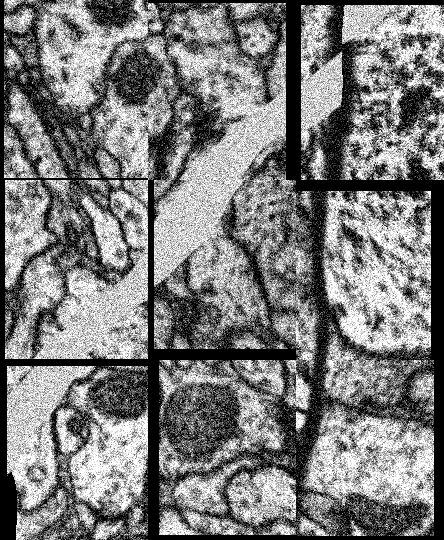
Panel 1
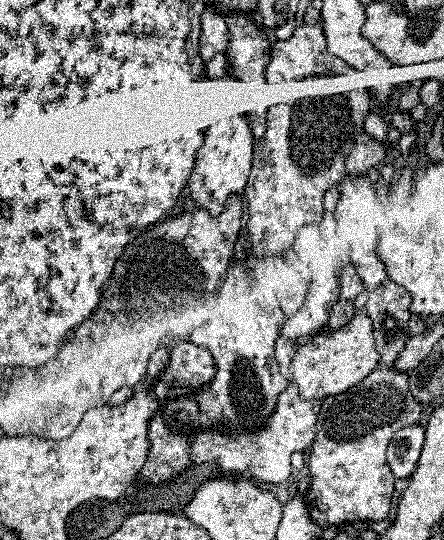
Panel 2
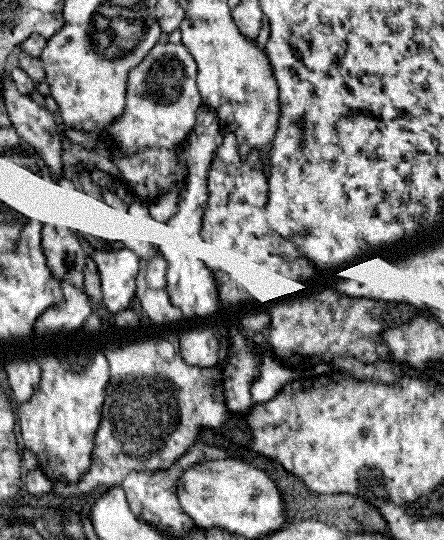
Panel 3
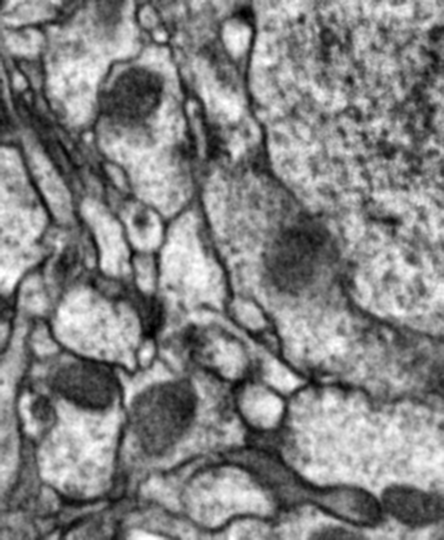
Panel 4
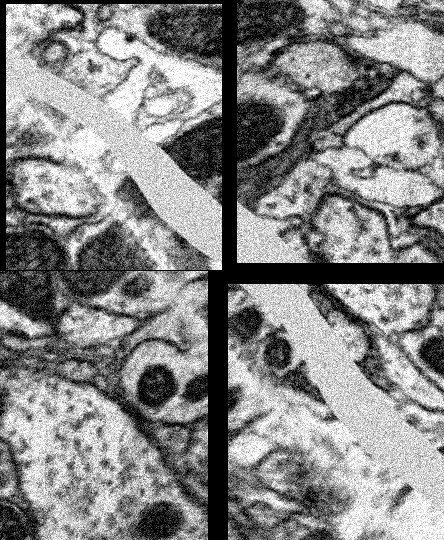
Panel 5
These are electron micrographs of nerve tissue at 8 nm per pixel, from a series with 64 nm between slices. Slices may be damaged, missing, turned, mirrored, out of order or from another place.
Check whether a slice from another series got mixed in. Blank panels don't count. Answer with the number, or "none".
5

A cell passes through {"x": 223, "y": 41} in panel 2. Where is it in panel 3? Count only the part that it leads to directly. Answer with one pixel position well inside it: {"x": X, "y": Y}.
{"x": 247, "y": 18}

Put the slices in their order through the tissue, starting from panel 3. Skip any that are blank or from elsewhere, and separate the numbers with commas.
3, 1, 4, 2

